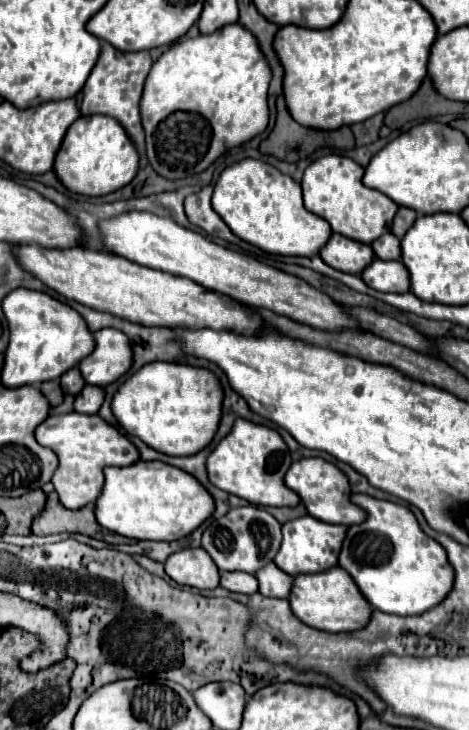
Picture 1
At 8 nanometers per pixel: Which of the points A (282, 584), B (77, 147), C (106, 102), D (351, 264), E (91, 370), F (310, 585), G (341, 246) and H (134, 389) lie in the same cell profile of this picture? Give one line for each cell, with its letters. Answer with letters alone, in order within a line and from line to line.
A
B
C
D G
E
F
H

